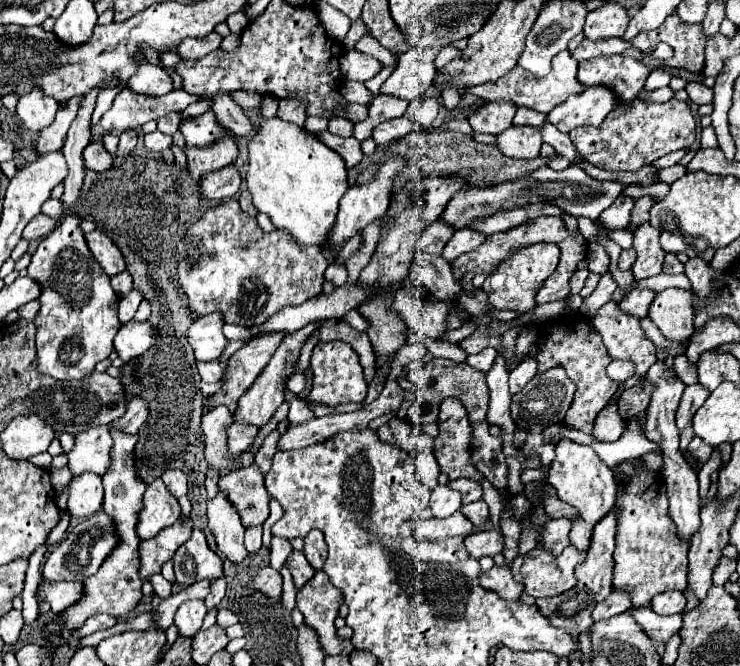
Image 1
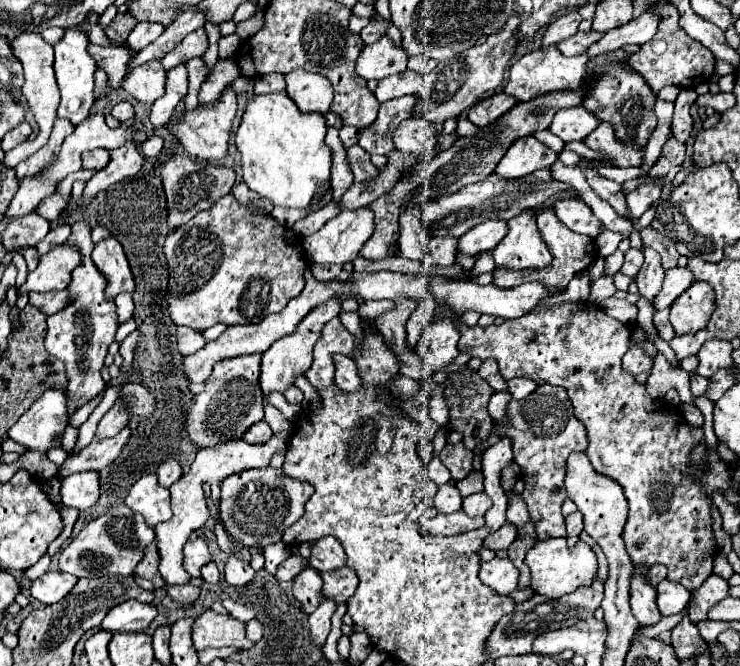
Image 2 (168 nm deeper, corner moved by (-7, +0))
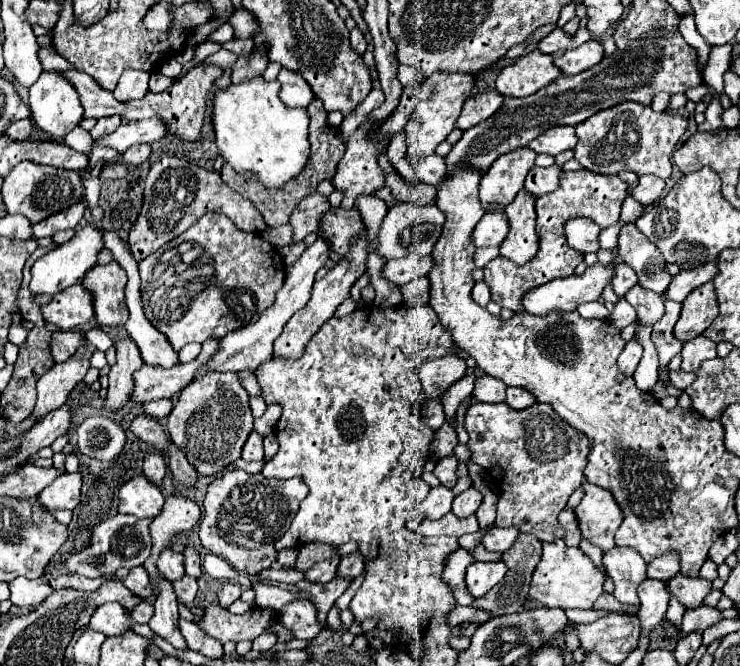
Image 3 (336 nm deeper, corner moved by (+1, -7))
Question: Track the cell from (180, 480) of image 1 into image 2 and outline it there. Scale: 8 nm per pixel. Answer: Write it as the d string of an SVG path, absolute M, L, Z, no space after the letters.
M165 460L159 464L157 468L157 476L159 476L159 486L163 488L169 488L173 482L177 482L181 478L183 470L179 466L177 460Z

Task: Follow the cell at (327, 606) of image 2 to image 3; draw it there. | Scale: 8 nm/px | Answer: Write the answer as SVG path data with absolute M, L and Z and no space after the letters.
M335 579L335 581L329 581L325 585L315 585L315 583L309 583L309 581L299 581L297 587L311 595L311 601L313 601L313 605L317 609L317 621L319 621L321 627L325 627L325 619L327 619L329 609L333 607L335 599L339 595L343 595L343 591L349 587L349 583L343 581L343 579Z

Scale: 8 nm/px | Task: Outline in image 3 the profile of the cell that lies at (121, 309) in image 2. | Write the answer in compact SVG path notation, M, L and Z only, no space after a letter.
M93 327L91 331L87 331L87 341L93 343L99 351L107 351L113 345L111 337L101 327Z

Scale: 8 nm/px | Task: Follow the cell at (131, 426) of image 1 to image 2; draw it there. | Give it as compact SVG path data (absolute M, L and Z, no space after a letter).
M123 428L113 438L105 438L105 440L93 438L93 442L85 446L81 452L71 452L67 456L67 460L57 470L57 476L63 478L75 472L107 468L119 456L119 450L127 444L127 438L129 438L129 428Z

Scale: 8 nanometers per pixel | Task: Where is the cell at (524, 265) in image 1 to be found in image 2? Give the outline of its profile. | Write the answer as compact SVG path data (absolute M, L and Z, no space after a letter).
M523 210L507 224L507 236L493 250L493 258L499 268L527 270L551 264L551 252L541 240L533 210Z

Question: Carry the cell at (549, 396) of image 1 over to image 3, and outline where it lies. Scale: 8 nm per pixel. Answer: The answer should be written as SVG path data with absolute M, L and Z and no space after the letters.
M475 403L467 409L465 429L469 433L467 447L473 453L473 461L483 469L489 469L489 475L499 493L497 507L497 525L499 527L517 527L519 531L535 535L539 541L555 541L565 533L557 523L557 515L563 511L571 493L583 483L583 469L587 465L589 441L587 437L567 425L551 405L535 403L527 409L511 409L507 403Z

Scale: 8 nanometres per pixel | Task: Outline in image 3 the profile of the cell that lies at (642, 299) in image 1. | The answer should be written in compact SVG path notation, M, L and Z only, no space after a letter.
M707 263L707 265L701 265L699 269L677 273L673 277L671 285L667 287L667 293L663 295L663 299L671 299L671 301L681 303L695 287L711 281L715 273L717 273L717 263Z

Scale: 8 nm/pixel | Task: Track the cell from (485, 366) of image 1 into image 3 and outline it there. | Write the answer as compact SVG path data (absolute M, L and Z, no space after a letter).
M481 375L475 379L473 397L481 403L501 403L505 401L505 385L499 379L493 379L489 375Z

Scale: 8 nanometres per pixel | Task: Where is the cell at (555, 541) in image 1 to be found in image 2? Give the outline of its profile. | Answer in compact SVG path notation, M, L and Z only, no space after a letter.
M573 512L565 520L567 520L567 542L569 542L569 546L575 546L579 540L579 534L583 530L583 518L579 512Z

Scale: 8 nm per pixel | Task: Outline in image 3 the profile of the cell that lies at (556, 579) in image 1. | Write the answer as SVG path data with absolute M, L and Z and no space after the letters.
M563 539L553 543L543 543L543 555L535 573L531 577L529 597L539 601L543 607L561 607L561 609L591 609L593 601L603 593L605 575L593 565L593 561L579 549L569 547Z

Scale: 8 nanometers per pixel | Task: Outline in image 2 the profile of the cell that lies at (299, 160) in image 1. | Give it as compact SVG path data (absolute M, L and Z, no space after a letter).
M285 92L255 94L249 98L235 146L241 154L247 186L275 206L307 208L317 192L329 190L331 150L325 144L325 118L319 112L299 112Z

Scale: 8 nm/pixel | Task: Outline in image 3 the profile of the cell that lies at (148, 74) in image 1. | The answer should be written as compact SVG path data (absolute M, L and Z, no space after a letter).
M125 71L113 95L119 101L131 101L131 99L143 99L147 91L149 91L149 73Z

